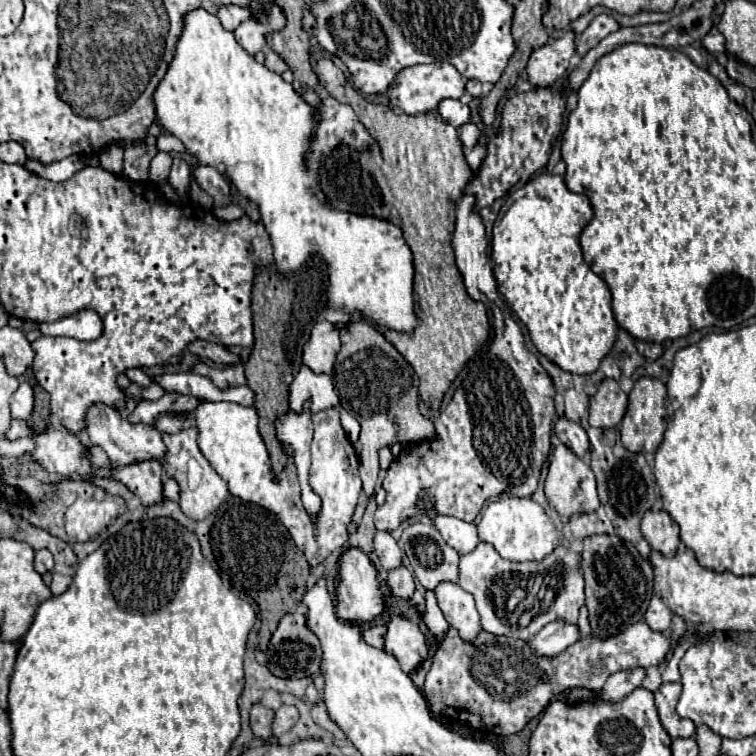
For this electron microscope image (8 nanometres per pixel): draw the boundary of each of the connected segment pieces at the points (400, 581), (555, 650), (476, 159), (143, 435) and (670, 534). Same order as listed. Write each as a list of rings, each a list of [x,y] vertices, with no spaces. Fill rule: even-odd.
[[[405,565],[389,571],[387,585],[391,587],[393,595],[397,595],[397,597],[401,597],[401,599],[411,599],[413,591],[415,591],[413,575],[411,575],[411,571],[409,571]]]
[[[553,621],[537,633],[529,641],[529,647],[535,657],[557,657],[563,653],[569,645],[573,645],[579,639],[579,627],[577,625],[567,625],[563,621]]]
[[[479,143],[473,149],[465,149],[465,159],[467,159],[467,163],[469,163],[469,167],[473,171],[479,169],[481,161],[485,159],[485,153],[487,153],[487,147],[485,145],[479,145]]]
[[[93,405],[87,413],[87,427],[85,435],[89,437],[91,445],[101,447],[113,465],[129,465],[143,459],[161,459],[165,453],[165,443],[161,441],[161,433],[153,425],[145,423],[129,423],[121,413],[107,405]]]
[[[649,511],[641,521],[641,533],[649,541],[651,549],[671,557],[679,549],[679,525],[667,511]]]

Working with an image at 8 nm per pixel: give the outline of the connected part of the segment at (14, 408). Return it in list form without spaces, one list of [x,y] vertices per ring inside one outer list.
[[[21,379],[21,389],[11,397],[11,413],[13,417],[29,419],[31,411],[33,411],[33,389],[27,381]]]

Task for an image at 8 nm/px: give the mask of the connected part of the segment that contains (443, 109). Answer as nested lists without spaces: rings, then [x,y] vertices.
[[[445,99],[441,101],[441,105],[437,107],[437,111],[441,113],[441,117],[451,123],[453,127],[461,127],[465,123],[469,123],[471,113],[469,113],[469,105],[455,101],[455,99]]]

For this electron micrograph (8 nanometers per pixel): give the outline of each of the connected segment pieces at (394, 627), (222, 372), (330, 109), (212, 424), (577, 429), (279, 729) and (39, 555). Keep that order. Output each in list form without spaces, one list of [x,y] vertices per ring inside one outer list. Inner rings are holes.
[[[389,615],[385,621],[385,651],[391,653],[405,673],[411,673],[427,659],[427,641],[417,623],[411,623],[403,615]]]
[[[197,363],[197,367],[193,369],[193,373],[205,375],[209,377],[219,389],[227,389],[227,387],[239,387],[245,383],[245,375],[243,375],[243,365],[235,365],[235,367],[227,367],[227,369],[211,369],[203,363]]]
[[[203,7],[185,15],[183,31],[175,45],[175,55],[165,77],[155,89],[153,101],[159,123],[177,139],[181,139],[185,149],[197,157],[201,165],[221,169],[221,175],[225,175],[241,195],[259,205],[263,225],[273,243],[275,265],[281,273],[297,271],[303,261],[307,261],[313,253],[319,253],[329,265],[331,307],[341,307],[361,317],[369,317],[373,323],[395,331],[413,331],[417,327],[419,321],[413,313],[413,259],[401,229],[375,217],[359,217],[353,213],[335,211],[323,201],[323,193],[317,189],[319,159],[323,155],[327,155],[339,143],[365,149],[373,141],[349,105],[329,95],[323,97],[323,121],[315,123],[311,107],[301,99],[293,85],[285,83],[281,75],[269,71],[265,65],[257,63],[255,57],[245,53],[235,35],[221,25],[219,17]],[[315,127],[317,137],[311,141],[309,137]],[[307,151],[309,159],[305,167],[303,157]]]
[[[203,401],[193,413],[187,413],[183,419],[165,413],[153,425],[163,433],[177,433],[179,429],[197,427],[199,449],[217,471],[217,475],[229,483],[229,493],[243,501],[261,505],[271,513],[277,513],[277,517],[293,537],[295,545],[305,553],[309,565],[319,565],[335,549],[341,549],[347,543],[347,525],[351,523],[353,511],[357,507],[361,479],[359,457],[341,427],[339,411],[335,407],[329,407],[315,413],[311,419],[315,425],[315,437],[311,443],[311,471],[315,475],[315,485],[311,485],[311,489],[323,499],[321,513],[317,513],[317,517],[309,517],[309,513],[305,513],[305,507],[301,505],[301,489],[297,485],[297,469],[293,465],[293,457],[289,457],[285,469],[281,471],[281,477],[273,477],[269,451],[265,449],[265,441],[259,433],[257,409],[227,401]]]
[[[561,417],[561,421],[555,423],[555,433],[561,439],[561,443],[565,443],[575,455],[583,457],[589,451],[589,439],[585,429],[575,423],[575,421],[567,421],[565,417]]]
[[[281,705],[275,711],[275,719],[273,719],[273,737],[281,737],[283,733],[287,733],[299,719],[299,711],[293,705]]]
[[[41,549],[41,551],[35,553],[35,571],[39,575],[53,571],[53,555],[47,549]]]

